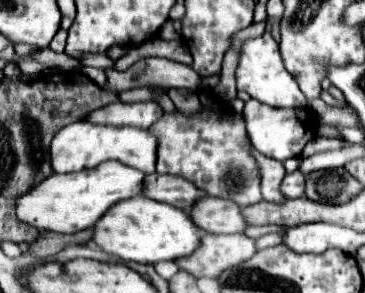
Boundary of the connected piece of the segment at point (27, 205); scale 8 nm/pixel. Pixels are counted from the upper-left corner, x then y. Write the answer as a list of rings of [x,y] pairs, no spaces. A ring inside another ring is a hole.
[[[116,160],[104,162],[92,170],[80,170],[72,174],[54,174],[16,200],[16,214],[22,222],[34,224],[40,230],[52,230],[60,234],[74,234],[92,228],[116,202],[142,196],[144,172],[118,164]]]

